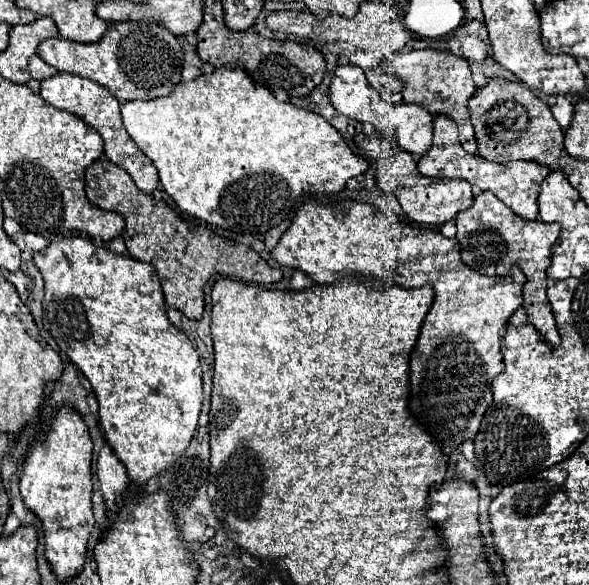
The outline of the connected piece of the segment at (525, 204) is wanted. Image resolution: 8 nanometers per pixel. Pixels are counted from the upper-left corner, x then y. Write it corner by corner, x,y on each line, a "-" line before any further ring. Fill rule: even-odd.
444,114
434,116
434,142
432,148
418,160
418,170
428,178
462,178
480,190
490,190
526,220
536,220
540,182
550,174
550,168
544,168
544,164
536,164
532,160
512,160
508,164
498,164
478,154
468,154
458,142
456,122

